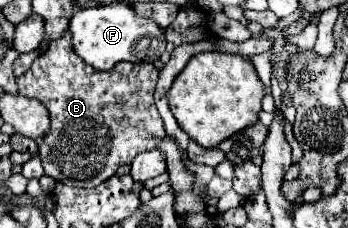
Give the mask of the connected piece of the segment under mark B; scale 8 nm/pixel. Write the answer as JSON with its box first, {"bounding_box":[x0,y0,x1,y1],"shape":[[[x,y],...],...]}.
{"bounding_box":[17,30,165,186],"shape":[[[65,30],[61,38],[53,40],[49,50],[39,60],[35,60],[23,76],[17,78],[19,94],[41,100],[51,114],[51,130],[39,144],[39,158],[43,162],[45,174],[55,178],[57,182],[71,186],[99,186],[101,182],[111,178],[119,166],[131,164],[131,160],[139,152],[157,148],[157,144],[165,138],[163,120],[153,104],[157,76],[159,74],[151,62],[121,62],[111,70],[89,68],[73,52],[69,30]]]}

